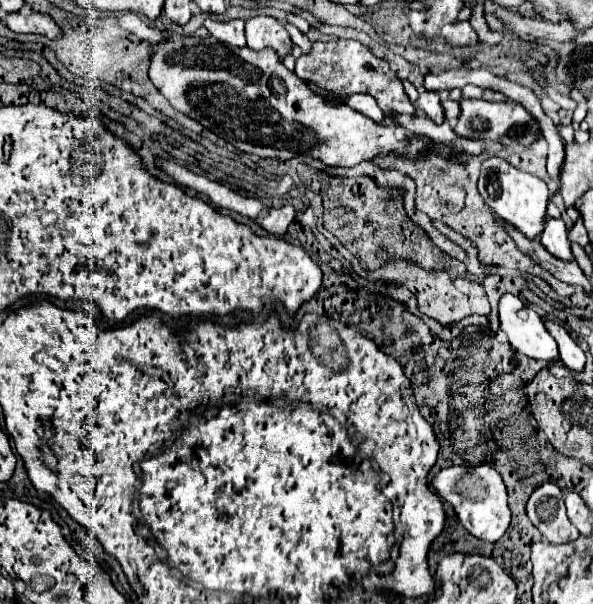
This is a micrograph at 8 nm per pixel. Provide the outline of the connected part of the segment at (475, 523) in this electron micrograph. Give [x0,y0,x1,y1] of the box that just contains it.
[431,464,511,542]

